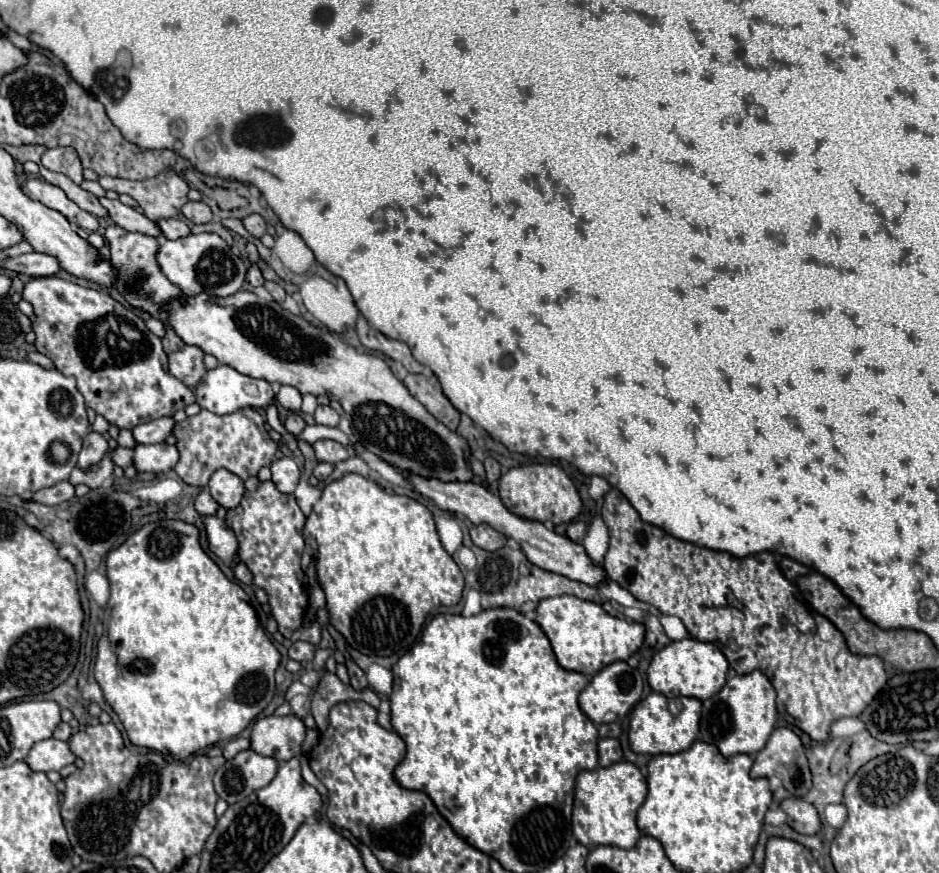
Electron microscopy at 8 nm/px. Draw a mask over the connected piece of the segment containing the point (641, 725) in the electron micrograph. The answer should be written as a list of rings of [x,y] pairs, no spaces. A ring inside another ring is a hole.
[[[651,692],[645,700],[641,700],[633,712],[629,722],[629,744],[637,754],[675,754],[687,750],[699,732],[699,714],[701,700],[697,698],[667,698],[663,694]]]

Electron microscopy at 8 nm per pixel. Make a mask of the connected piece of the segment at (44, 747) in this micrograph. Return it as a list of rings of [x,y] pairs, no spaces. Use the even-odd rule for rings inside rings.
[[[55,738],[37,742],[25,758],[25,764],[35,772],[61,770],[63,766],[73,764],[73,762],[75,762],[75,754],[71,754],[67,742],[61,742]]]

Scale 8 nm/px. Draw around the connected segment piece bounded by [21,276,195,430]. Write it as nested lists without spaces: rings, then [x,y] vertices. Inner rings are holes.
[[[47,276],[31,278],[21,296],[33,306],[37,316],[33,322],[33,332],[37,334],[35,348],[51,358],[61,374],[77,380],[85,406],[109,424],[131,430],[141,422],[171,416],[195,402],[195,394],[163,366],[165,352],[161,338],[151,334],[133,310],[113,300],[107,292],[85,288],[59,276]],[[103,314],[109,316],[103,318]],[[83,322],[87,324],[83,326]],[[133,334],[139,348],[121,348],[121,342],[133,342]],[[81,340],[89,344],[81,344]]]

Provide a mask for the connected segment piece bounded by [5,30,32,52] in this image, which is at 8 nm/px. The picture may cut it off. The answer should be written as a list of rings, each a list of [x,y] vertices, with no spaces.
[[[8,30],[5,35],[15,46],[24,52],[28,52],[32,49],[32,43],[26,37],[17,34],[15,31]]]

